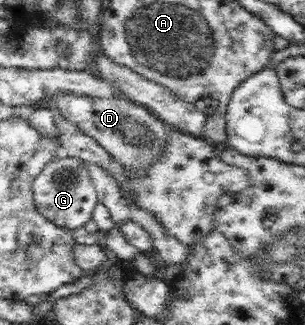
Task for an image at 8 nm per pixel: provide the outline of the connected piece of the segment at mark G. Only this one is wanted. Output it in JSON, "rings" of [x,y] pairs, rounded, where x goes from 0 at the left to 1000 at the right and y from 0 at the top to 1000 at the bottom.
{"rings":[[[207,471],[180,480],[115,545],[105,566],[111,628],[121,649],[174,689],[252,711],[302,674],[302,658],[321,628],[315,572],[302,563],[279,498],[249,483],[226,483]]]}

